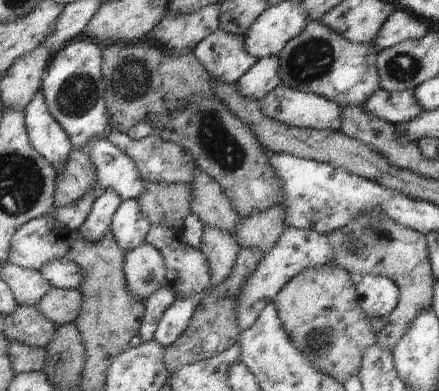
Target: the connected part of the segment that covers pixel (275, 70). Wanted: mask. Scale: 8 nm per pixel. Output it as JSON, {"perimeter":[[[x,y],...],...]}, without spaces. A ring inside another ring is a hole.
{"perimeter":[[[265,57],[237,81],[237,89],[241,95],[251,99],[261,100],[267,93],[271,93],[281,82],[279,77],[278,57]]]}

